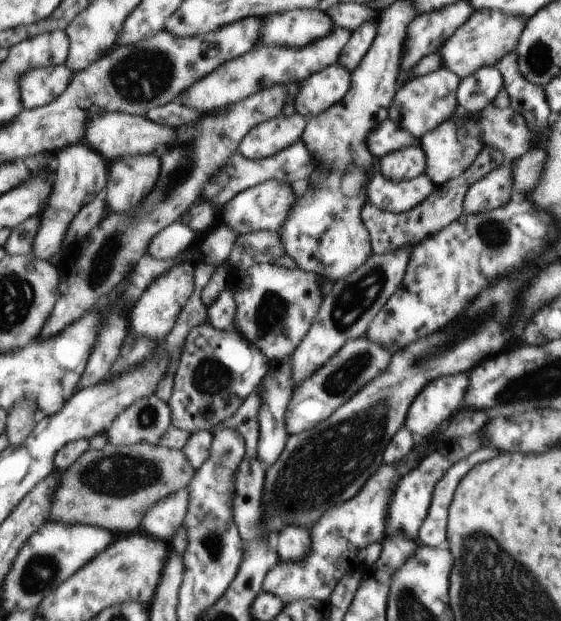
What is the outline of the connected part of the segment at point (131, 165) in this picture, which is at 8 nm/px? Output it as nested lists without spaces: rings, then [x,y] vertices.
[[[131,155],[119,159],[111,169],[107,187],[109,209],[123,213],[139,205],[155,189],[161,169],[162,158],[157,155]]]

